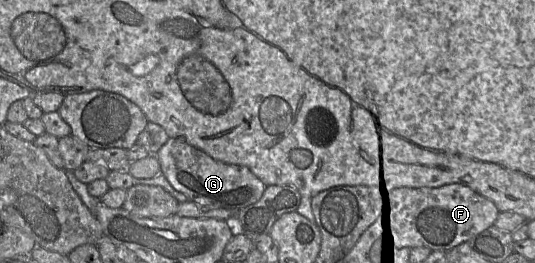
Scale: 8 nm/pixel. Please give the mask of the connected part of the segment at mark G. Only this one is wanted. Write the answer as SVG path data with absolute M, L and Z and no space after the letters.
M170 138L156 153L161 173L170 185L197 204L237 211L256 203L266 185L247 167L213 159L182 138Z

